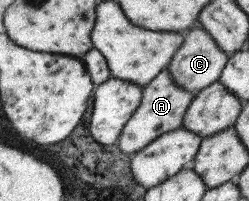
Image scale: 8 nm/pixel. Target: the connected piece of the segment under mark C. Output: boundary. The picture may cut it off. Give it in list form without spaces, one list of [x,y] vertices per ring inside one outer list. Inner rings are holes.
[[[191,29],[166,69],[177,88],[195,94],[218,81],[228,56],[206,31]]]

